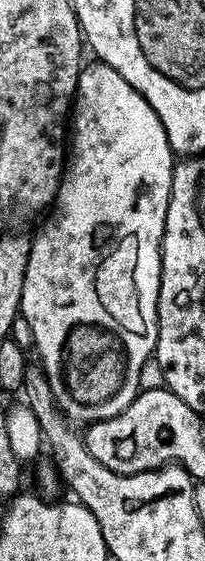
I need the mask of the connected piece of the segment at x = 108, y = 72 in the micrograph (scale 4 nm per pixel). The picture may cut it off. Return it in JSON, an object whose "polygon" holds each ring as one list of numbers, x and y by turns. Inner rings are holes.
{"polygon":[[101,61,87,62,78,73,78,90,72,103,72,134,68,139,68,162,64,167,62,183,58,187,50,220,33,236,28,257,28,269,24,277,24,293,20,308,21,318,26,320,32,333,33,350,38,350,37,362,41,364,51,387,55,405,71,424,89,425,99,423,101,419,114,417,135,399,140,390,138,378,140,369,154,354,154,346,158,340,158,294,160,293,160,277,162,276,162,238,168,213,168,201,172,189,174,164,176,156,168,145,168,137,164,133,164,125,160,117,148,105,148,101,116,69]]}

